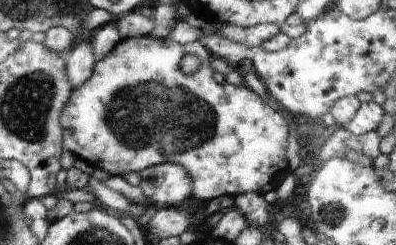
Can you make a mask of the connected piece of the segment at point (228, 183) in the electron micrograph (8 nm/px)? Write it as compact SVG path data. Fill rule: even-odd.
M150 35L121 39L104 59L101 58L101 60L95 63L92 75L70 94L69 100L60 116L61 130L63 130L63 151L71 152L77 159L81 158L87 161L95 168L101 167L110 175L122 176L129 172L141 172L145 168L166 162L179 164L179 166L183 166L183 170L187 170L187 174L191 178L191 195L193 198L201 201L210 201L217 196L227 196L229 199L232 199L249 192L255 192L264 196L270 190L276 190L285 177L292 173L285 154L289 137L287 120L279 112L273 110L265 100L251 89L249 90L245 86L235 86L227 81L223 82L223 84L216 82L214 80L215 70L211 68L209 62L211 62L211 52L201 41L182 45L178 42L173 42L170 36L157 40L157 38L153 38ZM185 54L195 54L199 58L199 70L195 74L183 74L181 60L183 60Z

